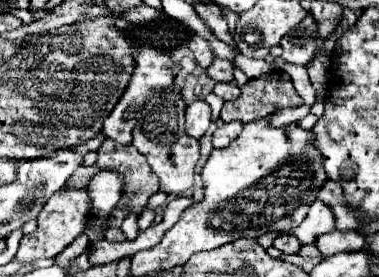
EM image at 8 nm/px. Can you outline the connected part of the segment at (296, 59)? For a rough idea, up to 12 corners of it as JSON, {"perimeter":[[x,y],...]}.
{"perimeter":[[306,16],[280,46],[286,62],[306,66],[318,52],[318,22]]}

